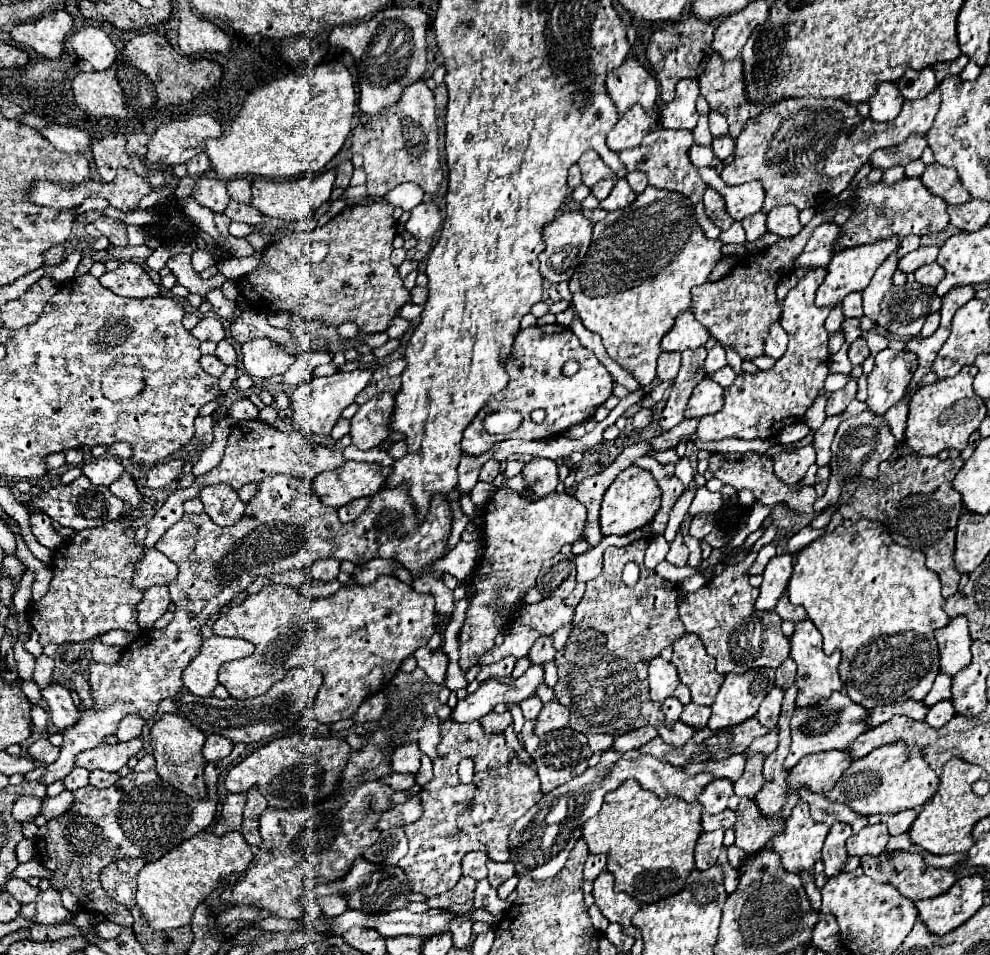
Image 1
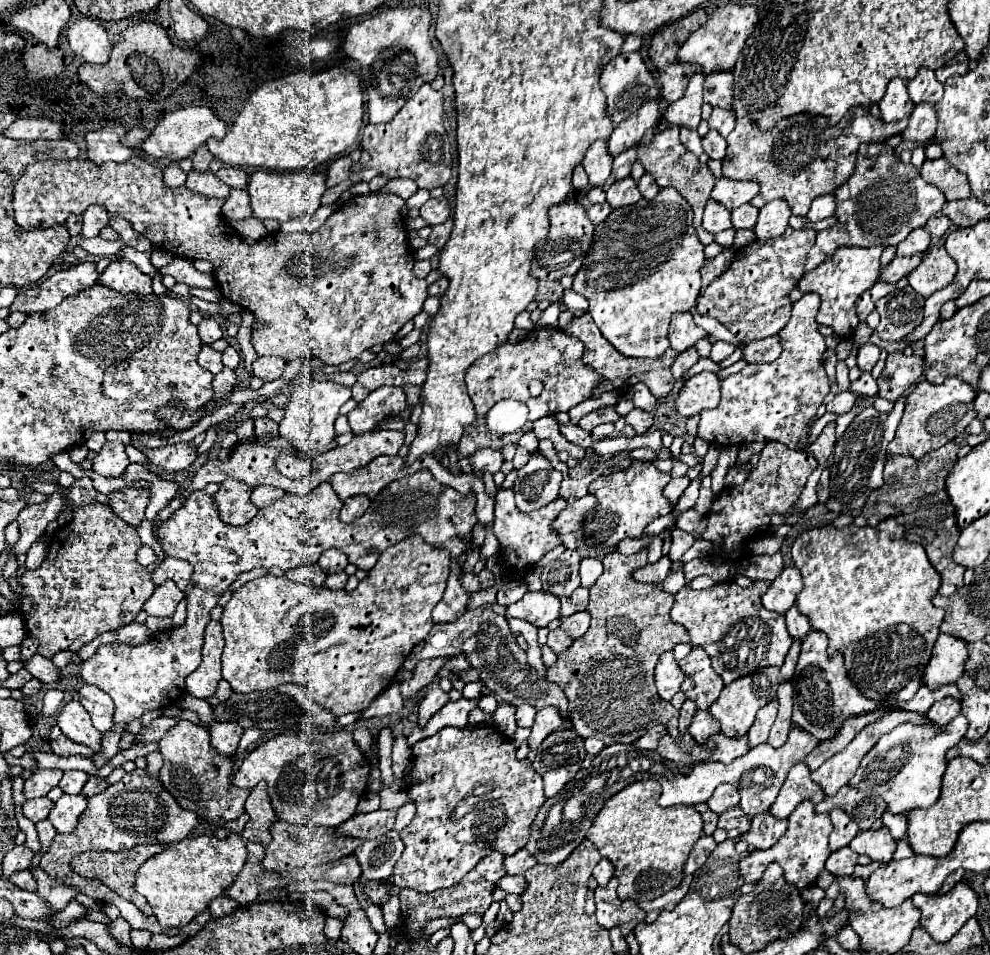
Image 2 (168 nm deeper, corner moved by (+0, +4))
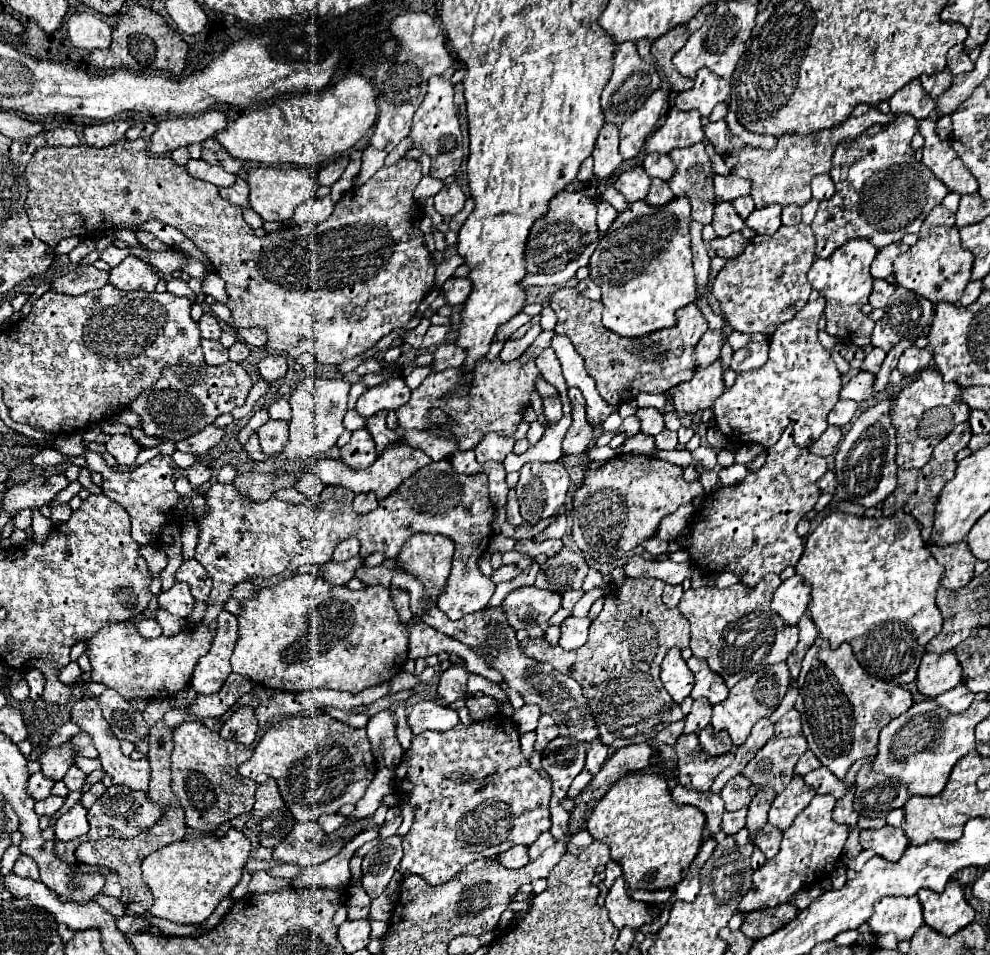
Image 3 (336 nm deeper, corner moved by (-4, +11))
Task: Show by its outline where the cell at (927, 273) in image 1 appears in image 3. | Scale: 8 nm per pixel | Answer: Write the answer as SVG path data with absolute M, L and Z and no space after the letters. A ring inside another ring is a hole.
M930 228L928 240L918 240L914 246L910 246L904 254L898 256L894 262L894 276L896 282L922 298L930 300L932 304L938 304L942 300L956 302L966 284L970 282L970 268L972 268L972 254L960 246L958 228Z

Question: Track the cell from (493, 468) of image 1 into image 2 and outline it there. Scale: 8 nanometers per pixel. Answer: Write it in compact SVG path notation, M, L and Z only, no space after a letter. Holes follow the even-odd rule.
M478 449L478 451L470 457L472 469L476 469L476 471L480 471L480 473L486 473L486 471L496 473L496 471L500 471L502 463L504 463L502 453L500 453L500 451L494 451L494 449Z

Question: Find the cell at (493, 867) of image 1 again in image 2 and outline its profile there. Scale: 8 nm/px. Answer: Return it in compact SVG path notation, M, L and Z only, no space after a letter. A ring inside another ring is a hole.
M520 849L516 855L506 857L506 871L508 871L508 875L524 875L536 863L538 861L526 849Z

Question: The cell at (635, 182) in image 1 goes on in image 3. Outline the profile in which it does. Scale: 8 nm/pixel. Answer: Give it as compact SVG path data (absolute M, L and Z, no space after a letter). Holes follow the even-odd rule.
M654 178L646 202L652 204L652 206L658 206L658 204L666 204L666 202L670 202L672 198L674 198L674 194L670 192L668 184L666 184L664 180L660 180L660 178Z

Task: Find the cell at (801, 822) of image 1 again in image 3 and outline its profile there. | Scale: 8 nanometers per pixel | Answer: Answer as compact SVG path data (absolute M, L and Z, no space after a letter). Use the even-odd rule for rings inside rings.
M818 794L814 796L814 800L798 814L798 818L792 822L792 826L788 830L784 830L784 838L782 838L782 846L780 846L780 852L772 858L772 860L766 860L764 866L760 866L758 870L754 870L754 876L752 876L752 888L746 892L746 896L742 898L738 910L740 912L750 912L754 908L772 908L772 906L778 906L778 904L784 904L784 902L790 902L790 898L804 886L808 884L816 884L816 882L822 882L824 878L830 876L830 872L838 866L840 862L840 856L842 856L842 848L844 848L844 842L850 834L850 828L842 826L842 824L836 824L832 820L832 808L834 808L834 802L836 798L830 796L830 794Z

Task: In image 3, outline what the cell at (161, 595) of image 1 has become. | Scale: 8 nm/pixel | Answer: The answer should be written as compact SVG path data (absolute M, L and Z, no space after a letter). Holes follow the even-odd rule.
M176 582L170 590L162 590L156 598L158 598L158 606L174 616L186 618L192 612L194 598L184 582Z

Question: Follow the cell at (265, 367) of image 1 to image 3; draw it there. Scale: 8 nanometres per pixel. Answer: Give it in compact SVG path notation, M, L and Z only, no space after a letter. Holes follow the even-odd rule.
M270 354L258 364L258 370L266 382L274 382L286 374L286 356L284 354Z

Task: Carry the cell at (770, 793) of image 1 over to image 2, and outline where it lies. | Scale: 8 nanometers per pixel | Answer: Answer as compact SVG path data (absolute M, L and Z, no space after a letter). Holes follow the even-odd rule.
M770 811L762 813L762 817L758 815L750 827L750 833L746 837L742 837L748 845L754 845L756 849L768 849L774 841L778 841L778 837L784 833L788 821L780 821L776 817L770 815Z

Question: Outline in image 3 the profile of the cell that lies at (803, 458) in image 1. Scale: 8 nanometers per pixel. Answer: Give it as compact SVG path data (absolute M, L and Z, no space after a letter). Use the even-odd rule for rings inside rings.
M792 428L782 432L780 440L766 450L766 462L760 470L748 474L742 482L734 486L722 486L704 496L702 504L696 508L696 516L690 522L690 544L688 552L692 560L706 572L734 572L740 582L746 586L754 586L764 574L776 572L780 574L786 566L796 566L802 556L802 540L796 534L796 524L804 518L806 512L814 508L818 502L820 490L816 480L828 470L828 462L822 456L814 456L808 448L798 448L792 438Z

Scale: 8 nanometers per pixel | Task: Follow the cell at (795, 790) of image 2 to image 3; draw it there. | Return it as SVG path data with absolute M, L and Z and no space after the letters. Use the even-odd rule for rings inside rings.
M794 776L786 790L774 798L768 812L768 822L780 830L786 830L814 796L816 790L810 788L802 776Z

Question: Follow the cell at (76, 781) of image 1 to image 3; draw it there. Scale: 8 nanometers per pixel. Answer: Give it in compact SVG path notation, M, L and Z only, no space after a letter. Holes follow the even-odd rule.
M74 764L74 766L70 766L70 770L66 772L66 776L64 776L62 780L64 780L64 784L68 786L68 790L74 792L74 790L80 790L80 788L84 786L86 774L84 774L84 772Z

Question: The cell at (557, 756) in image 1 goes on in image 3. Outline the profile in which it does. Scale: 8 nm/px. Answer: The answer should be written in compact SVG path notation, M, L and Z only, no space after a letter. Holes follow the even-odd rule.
M558 736L542 752L542 768L552 780L552 798L550 798L552 828L550 832L558 842L568 842L566 826L560 828L560 812L564 812L560 808L560 802L566 796L576 774L584 768L586 750L588 750L586 742L572 744L568 736Z

